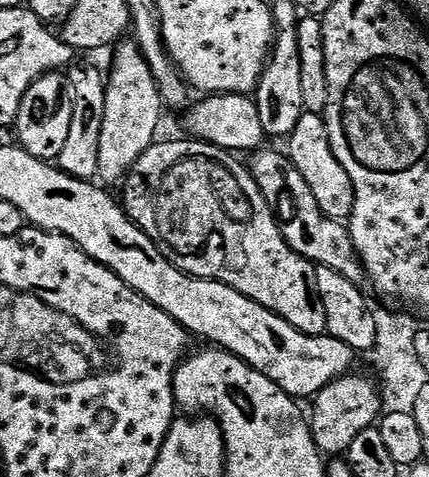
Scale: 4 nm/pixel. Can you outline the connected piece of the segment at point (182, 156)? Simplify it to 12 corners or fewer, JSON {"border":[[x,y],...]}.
{"border":[[151,145],[127,217],[188,276],[310,336],[316,265],[288,246],[242,159]]}

